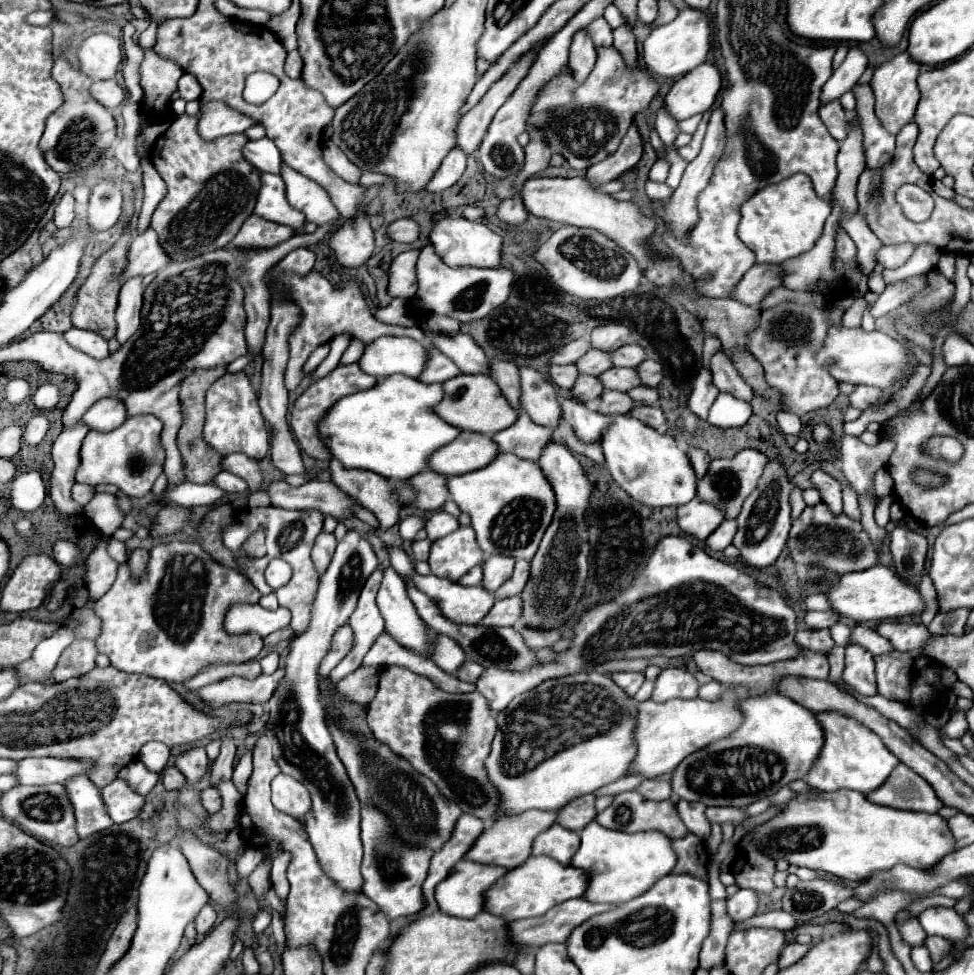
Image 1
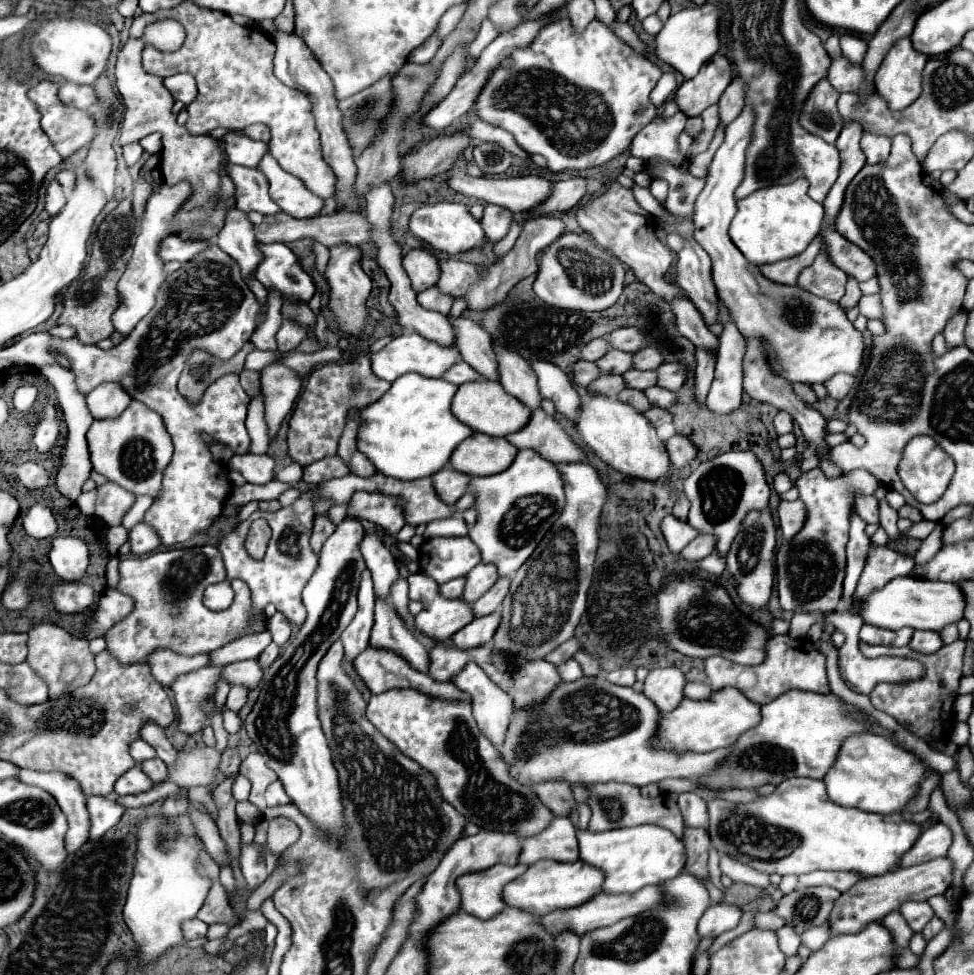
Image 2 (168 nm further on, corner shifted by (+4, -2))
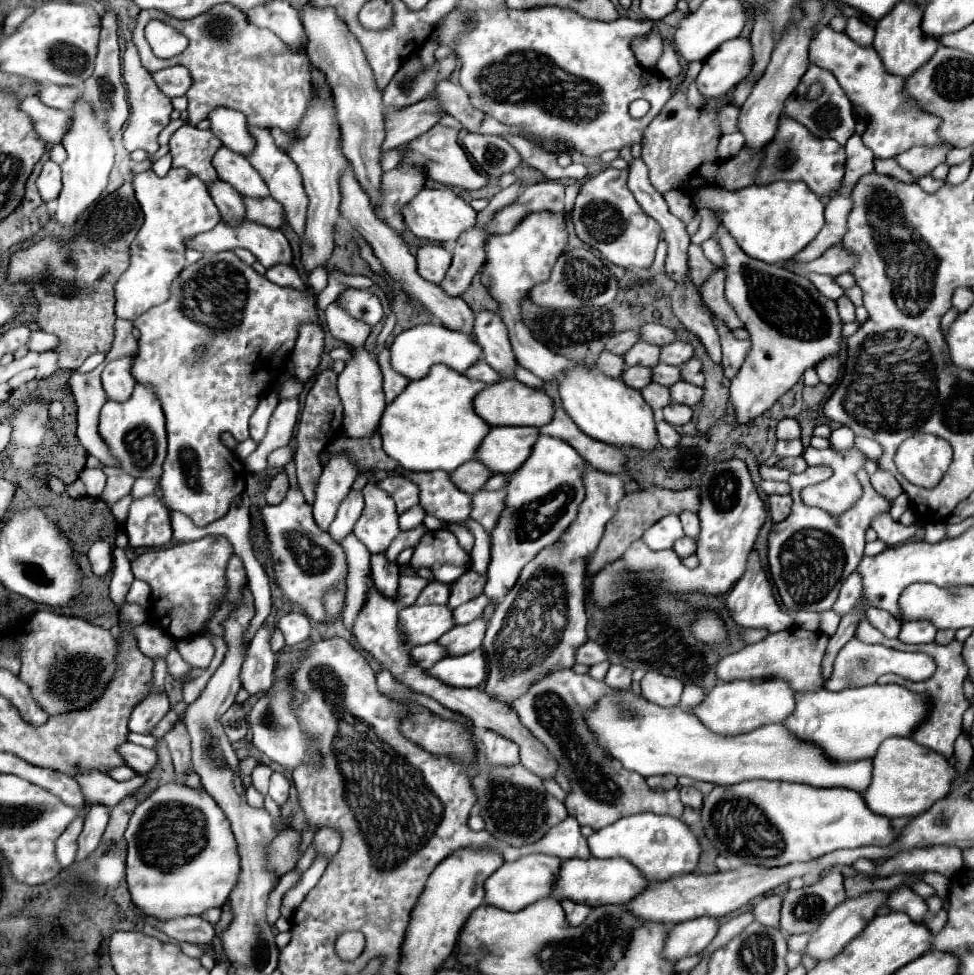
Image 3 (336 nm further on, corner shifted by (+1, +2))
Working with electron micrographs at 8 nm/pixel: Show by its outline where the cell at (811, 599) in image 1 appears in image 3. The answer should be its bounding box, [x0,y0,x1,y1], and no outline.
[825,637,935,691]

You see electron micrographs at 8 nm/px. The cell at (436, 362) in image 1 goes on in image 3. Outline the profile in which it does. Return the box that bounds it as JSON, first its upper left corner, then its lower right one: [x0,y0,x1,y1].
[465,359,499,383]

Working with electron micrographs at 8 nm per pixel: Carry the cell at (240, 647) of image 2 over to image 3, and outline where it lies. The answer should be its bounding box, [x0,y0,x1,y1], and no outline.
[177,637,215,669]

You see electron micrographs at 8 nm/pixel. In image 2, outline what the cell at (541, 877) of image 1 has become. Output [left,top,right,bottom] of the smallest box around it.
[504,861,602,917]

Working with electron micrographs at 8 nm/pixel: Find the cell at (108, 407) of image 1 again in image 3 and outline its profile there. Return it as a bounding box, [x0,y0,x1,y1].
[101,357,135,401]

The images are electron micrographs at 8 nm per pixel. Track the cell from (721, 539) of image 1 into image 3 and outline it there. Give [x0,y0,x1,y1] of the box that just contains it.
[673,537,697,559]

